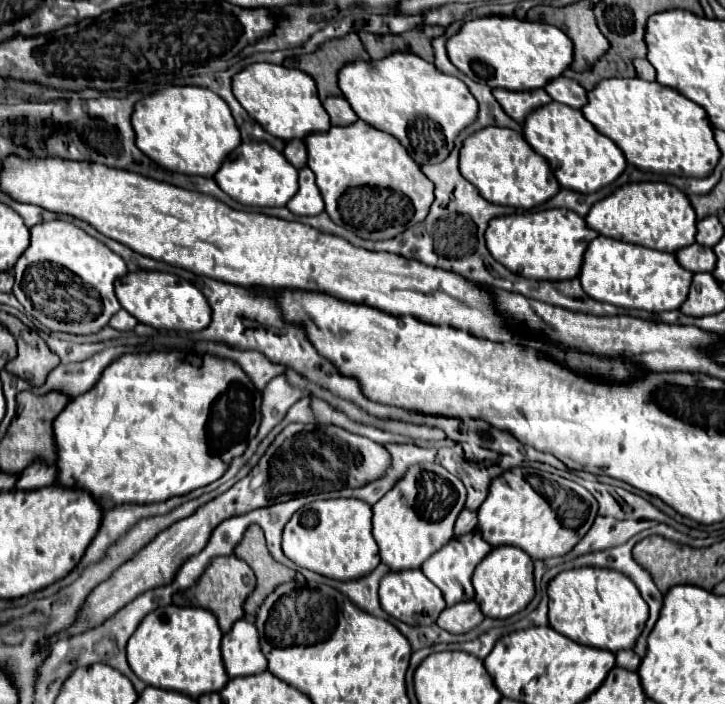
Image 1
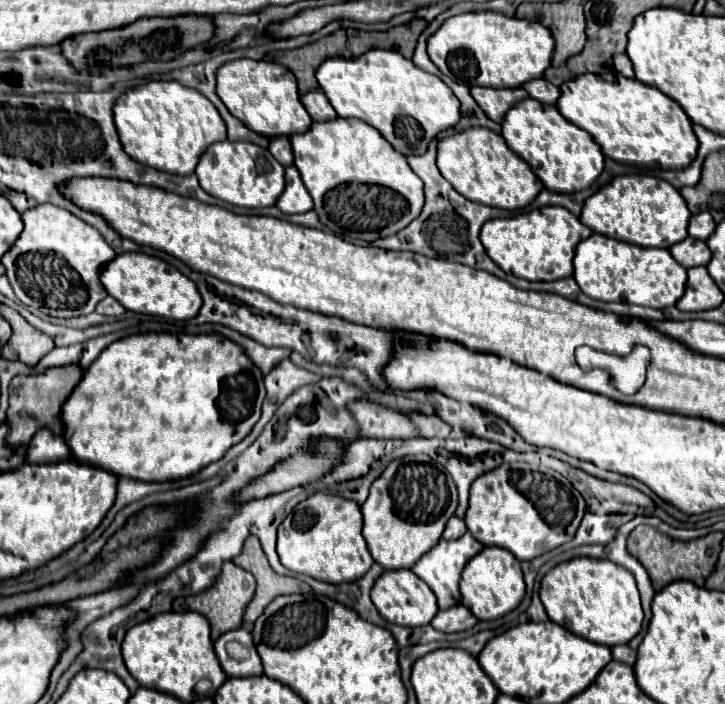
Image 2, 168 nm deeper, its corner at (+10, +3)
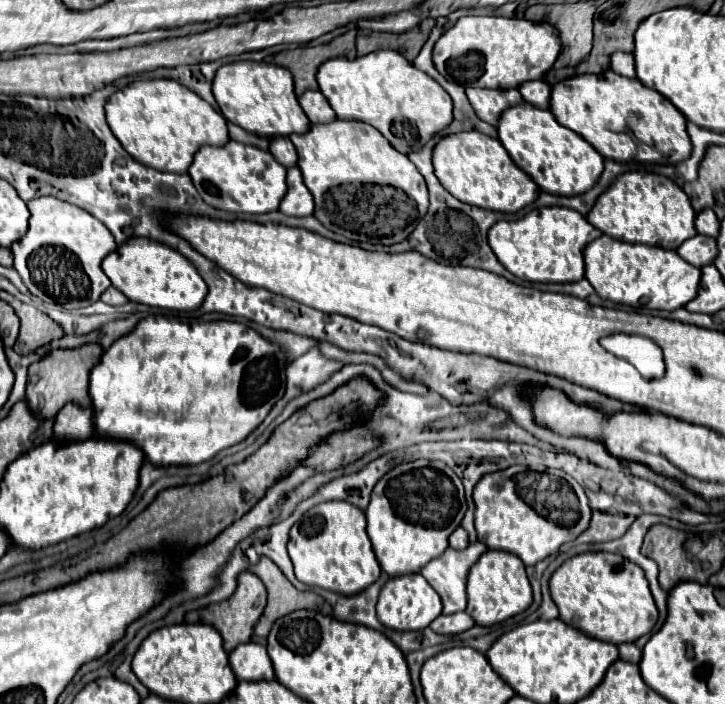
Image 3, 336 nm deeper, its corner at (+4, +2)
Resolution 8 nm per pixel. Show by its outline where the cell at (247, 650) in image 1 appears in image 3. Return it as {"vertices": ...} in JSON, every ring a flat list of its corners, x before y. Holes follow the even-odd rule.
{"vertices":[[259,643,239,645,231,655,229,663,239,681,273,681,273,665,267,655,267,649]]}

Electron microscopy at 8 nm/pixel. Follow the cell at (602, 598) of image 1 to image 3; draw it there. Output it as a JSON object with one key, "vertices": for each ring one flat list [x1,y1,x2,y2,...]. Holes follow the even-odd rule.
{"vertices":[[599,551,599,553,575,555,557,567,557,571,551,575,549,585,551,585,551,597,557,603,559,613,561,613,559,619,565,621,567,625,587,633,589,637,595,637,595,639,601,639,601,641,607,641,613,645,629,643,629,641,635,641,641,635,649,633,657,621,657,607,655,607,653,595,649,591,649,583,645,579,643,569,637,563,625,559,617,553]]}

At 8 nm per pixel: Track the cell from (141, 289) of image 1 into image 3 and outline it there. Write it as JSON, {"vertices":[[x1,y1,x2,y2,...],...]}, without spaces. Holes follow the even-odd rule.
{"vertices":[[137,237,131,241,125,241,115,249,115,253,109,253,103,259,103,271,111,279,111,283,127,295,129,301,161,307,161,309,173,309,173,311,193,311,197,309,205,295,207,295,207,283,199,275,199,271,191,265,189,259,185,259,175,249,151,241,147,237]]}

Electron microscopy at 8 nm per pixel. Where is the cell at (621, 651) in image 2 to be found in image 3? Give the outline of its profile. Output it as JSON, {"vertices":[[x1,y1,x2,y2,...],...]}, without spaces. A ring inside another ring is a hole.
{"vertices":[[621,643,621,645,617,645,617,649,619,649,619,657,623,661,629,661,629,663,641,661,641,649,637,649,635,643]]}

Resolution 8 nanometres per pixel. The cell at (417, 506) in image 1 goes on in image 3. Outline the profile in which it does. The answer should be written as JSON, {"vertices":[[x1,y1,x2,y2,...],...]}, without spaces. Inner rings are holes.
{"vertices":[[415,459,415,461,407,461,391,469,371,491,371,503,365,509,367,533,373,543,373,551,377,555,381,569,389,577,419,573,431,559,439,557,449,547,447,539,461,525,465,511,467,511,467,503,465,503,461,479,443,461]]}

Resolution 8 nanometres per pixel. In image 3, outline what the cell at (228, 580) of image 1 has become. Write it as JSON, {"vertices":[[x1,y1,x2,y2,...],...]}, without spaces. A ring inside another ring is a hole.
{"vertices":[[245,571,243,575,239,575,239,587,237,587,237,591,227,601,217,603,217,605,209,605,207,609,199,611,199,617,201,617,201,623,211,625,211,627,215,627,221,633,223,647,225,647,227,653,231,653,237,645,247,643,251,639,253,627,259,621,259,617,263,615,265,605,267,605,267,593,265,593,263,581,257,575],[259,597,261,597,261,611,259,611]]}

